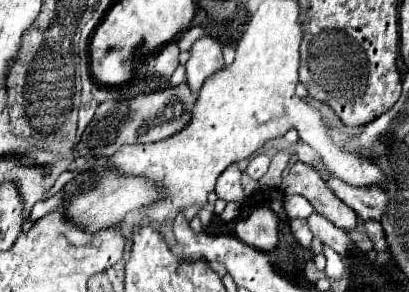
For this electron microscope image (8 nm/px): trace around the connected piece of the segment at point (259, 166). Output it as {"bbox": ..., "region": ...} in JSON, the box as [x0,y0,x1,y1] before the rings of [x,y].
{"bbox":[247,155,271,179],"region":[[[257,155],[257,157],[253,157],[251,163],[249,163],[249,167],[247,167],[249,177],[253,177],[253,179],[261,179],[261,177],[267,173],[269,163],[271,163],[271,159],[269,159],[267,155]]]}

